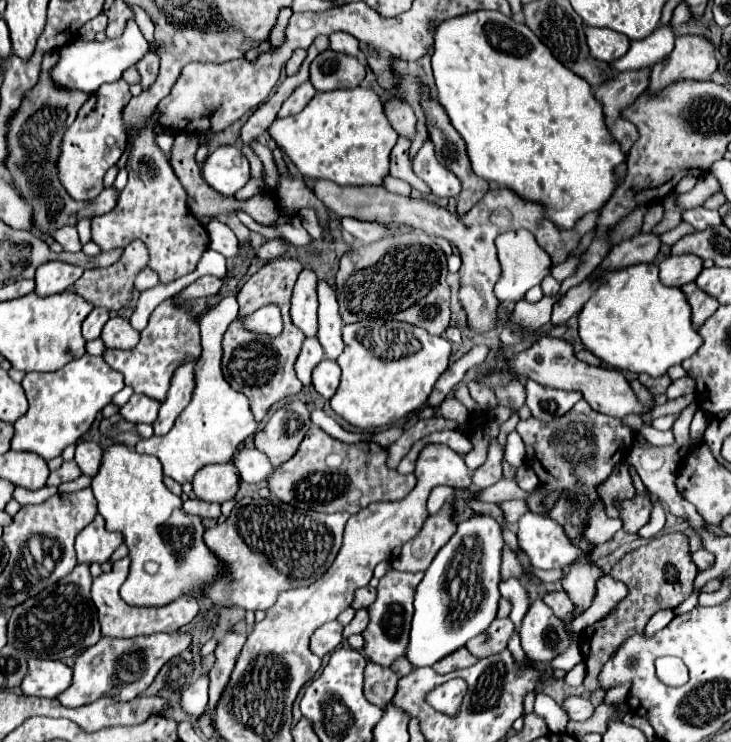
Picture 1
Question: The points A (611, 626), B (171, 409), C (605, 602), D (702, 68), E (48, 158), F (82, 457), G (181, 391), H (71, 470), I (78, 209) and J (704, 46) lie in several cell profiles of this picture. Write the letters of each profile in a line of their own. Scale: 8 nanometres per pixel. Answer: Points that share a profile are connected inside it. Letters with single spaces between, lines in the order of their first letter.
A
B G
C
D J
E I
F
H

